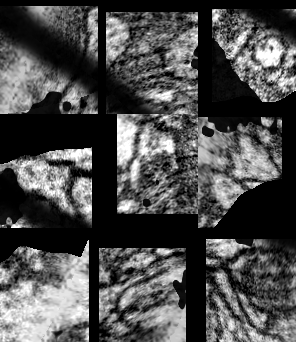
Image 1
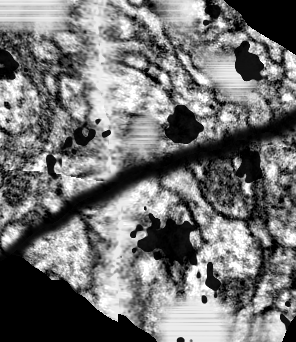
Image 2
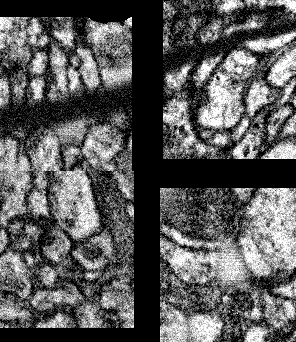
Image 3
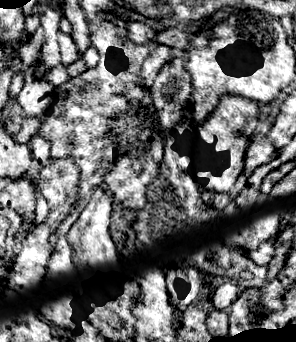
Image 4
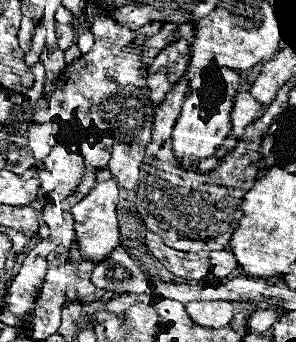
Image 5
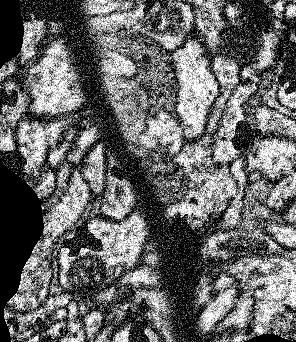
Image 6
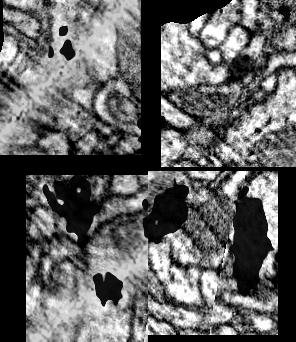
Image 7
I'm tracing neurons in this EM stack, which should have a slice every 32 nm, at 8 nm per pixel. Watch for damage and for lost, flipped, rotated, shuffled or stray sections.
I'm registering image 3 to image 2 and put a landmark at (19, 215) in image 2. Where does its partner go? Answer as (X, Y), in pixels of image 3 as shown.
(259, 287)

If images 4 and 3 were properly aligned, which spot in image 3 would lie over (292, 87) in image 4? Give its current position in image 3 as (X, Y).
(293, 44)

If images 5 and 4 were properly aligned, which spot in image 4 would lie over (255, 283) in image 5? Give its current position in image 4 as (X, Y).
(225, 253)

